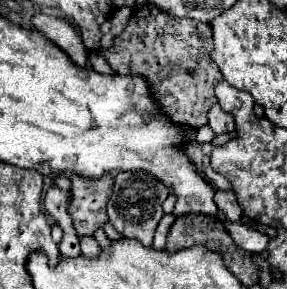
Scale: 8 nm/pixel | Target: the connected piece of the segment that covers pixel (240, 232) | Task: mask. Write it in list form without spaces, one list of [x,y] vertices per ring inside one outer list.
[[[234,223],[234,225],[226,225],[228,233],[232,235],[232,239],[244,247],[246,251],[250,253],[262,253],[270,241],[270,237],[262,231],[256,231],[256,229],[250,229],[250,227],[244,227],[242,223]]]

